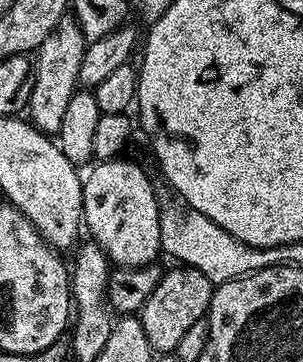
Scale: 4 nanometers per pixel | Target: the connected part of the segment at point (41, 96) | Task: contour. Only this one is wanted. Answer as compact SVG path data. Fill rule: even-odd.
M65 16L54 28L54 32L46 36L46 40L42 40L42 44L34 52L36 83L30 92L26 114L32 125L46 135L56 136L60 133L62 116L66 116L66 104L70 104L70 96L78 89L78 68L82 68L85 45L76 19Z

